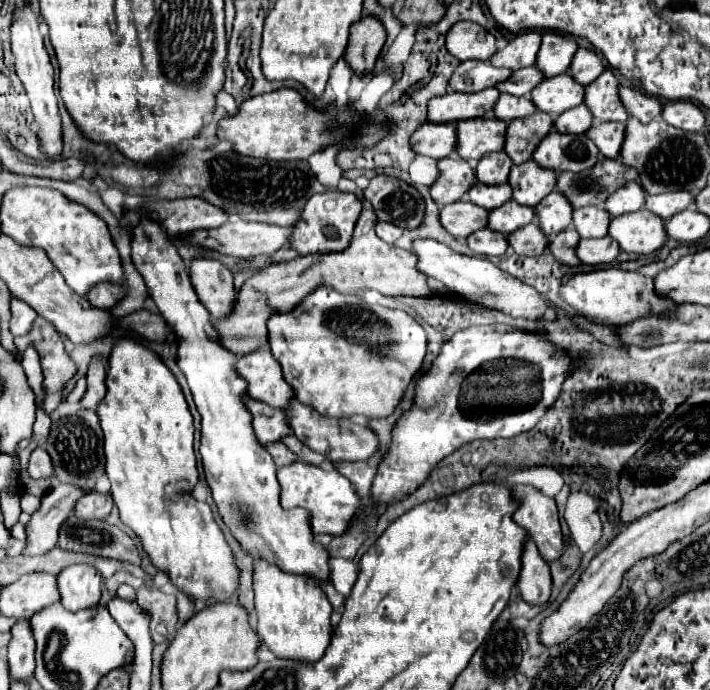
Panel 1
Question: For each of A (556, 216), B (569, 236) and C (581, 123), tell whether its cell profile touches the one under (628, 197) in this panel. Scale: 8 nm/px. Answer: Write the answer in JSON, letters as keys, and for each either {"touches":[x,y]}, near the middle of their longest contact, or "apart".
{"A":"apart","B":"apart","C":"apart"}

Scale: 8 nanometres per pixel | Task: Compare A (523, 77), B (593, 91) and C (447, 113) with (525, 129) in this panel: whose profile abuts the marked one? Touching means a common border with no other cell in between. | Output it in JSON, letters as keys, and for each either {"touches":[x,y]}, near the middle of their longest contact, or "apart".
{"A":"apart","B":"apart","C":"apart"}

